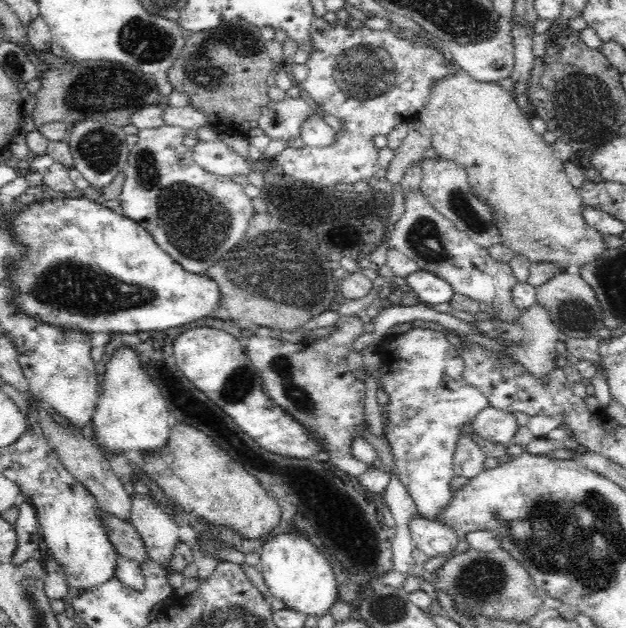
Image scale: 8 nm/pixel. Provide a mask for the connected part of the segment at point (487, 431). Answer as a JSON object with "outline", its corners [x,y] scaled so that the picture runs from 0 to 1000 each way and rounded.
{"outline":[[[786,645],[768,653],[751,672],[757,689],[772,701],[804,707],[807,712],[821,705],[827,672],[821,658],[796,653]]]}

